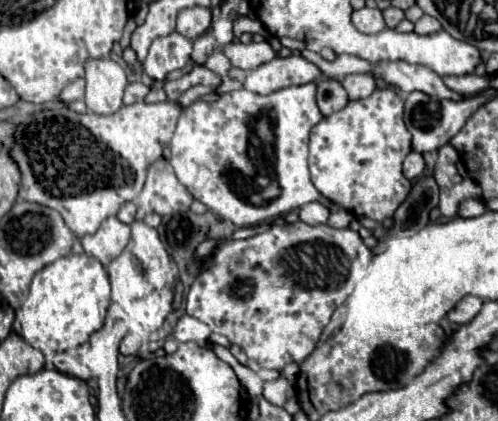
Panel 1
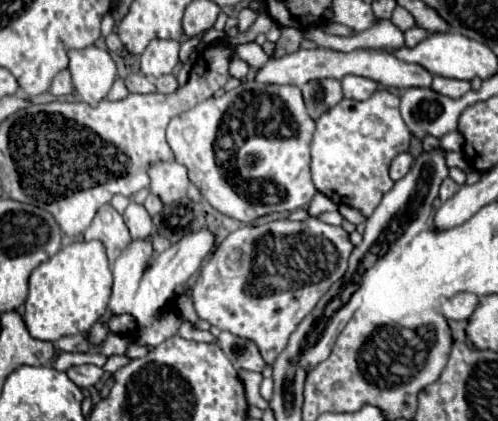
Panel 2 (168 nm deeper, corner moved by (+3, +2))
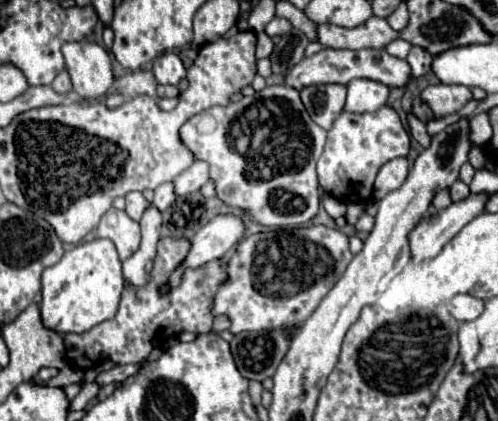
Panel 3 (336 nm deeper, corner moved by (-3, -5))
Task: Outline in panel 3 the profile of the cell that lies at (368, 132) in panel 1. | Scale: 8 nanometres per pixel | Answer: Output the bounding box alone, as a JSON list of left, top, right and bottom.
[317,105,409,203]

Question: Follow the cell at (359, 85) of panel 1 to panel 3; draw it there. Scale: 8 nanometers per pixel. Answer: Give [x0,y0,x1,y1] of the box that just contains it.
[345,79,389,113]

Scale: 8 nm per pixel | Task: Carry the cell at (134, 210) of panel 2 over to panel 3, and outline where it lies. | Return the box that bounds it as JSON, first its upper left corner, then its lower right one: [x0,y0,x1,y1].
[125,191,149,221]

